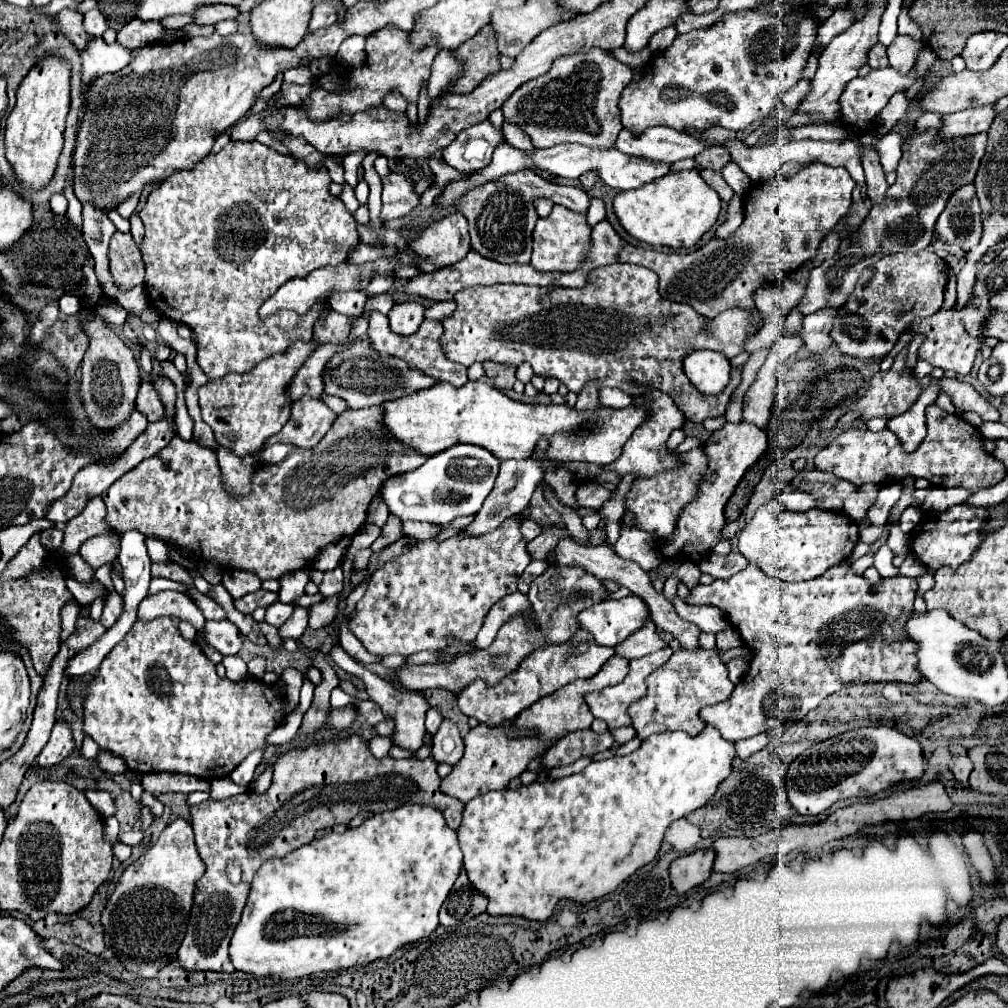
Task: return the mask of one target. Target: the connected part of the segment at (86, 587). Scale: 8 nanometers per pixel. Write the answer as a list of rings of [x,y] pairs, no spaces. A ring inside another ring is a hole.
[[[68,576],[66,578],[66,586],[70,588],[70,592],[74,592],[74,596],[76,596],[76,602],[78,604],[92,604],[96,598],[102,598],[102,600],[106,600],[108,598],[108,594],[106,594],[106,588],[98,582],[94,583],[80,583],[74,578]]]

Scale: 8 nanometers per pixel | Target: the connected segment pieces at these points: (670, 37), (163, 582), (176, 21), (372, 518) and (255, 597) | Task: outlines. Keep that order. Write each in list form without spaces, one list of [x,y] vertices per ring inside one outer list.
[[[670,26],[670,28],[664,28],[662,34],[654,34],[650,40],[648,40],[648,48],[650,50],[664,50],[668,48],[676,38],[676,30]]]
[[[152,577],[148,590],[148,595],[153,595],[162,590],[176,590],[182,593],[186,593],[186,587],[178,582],[163,578],[163,577]]]
[[[172,15],[163,18],[160,22],[166,30],[178,30],[187,24],[193,23],[194,19],[192,15]]]
[[[376,496],[374,500],[372,500],[372,504],[368,506],[368,514],[366,514],[366,522],[364,524],[374,524],[374,526],[378,526],[378,528],[382,528],[384,524],[386,524],[386,520],[388,520],[388,508],[384,506],[384,502]]]
[[[246,594],[246,596],[238,598],[238,600],[234,600],[234,604],[236,604],[236,608],[240,612],[250,614],[250,612],[254,612],[260,606],[260,594]]]

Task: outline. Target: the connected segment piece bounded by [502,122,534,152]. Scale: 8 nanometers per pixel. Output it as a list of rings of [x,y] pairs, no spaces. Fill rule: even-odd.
[[[504,122],[502,132],[504,132],[506,140],[508,140],[514,148],[520,148],[520,150],[526,150],[526,152],[534,150],[534,146],[532,146],[530,138],[528,138],[528,136],[518,128],[518,126],[514,126],[514,124],[506,124],[506,122]]]

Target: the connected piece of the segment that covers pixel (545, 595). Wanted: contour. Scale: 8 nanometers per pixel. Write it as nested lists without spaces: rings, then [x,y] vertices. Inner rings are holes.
[[[548,568],[544,576],[536,578],[528,600],[532,604],[532,620],[528,616],[516,616],[510,622],[506,622],[492,646],[486,650],[478,650],[468,656],[460,656],[458,660],[450,664],[422,664],[412,668],[398,668],[396,678],[408,686],[410,690],[428,690],[428,688],[444,688],[450,694],[458,696],[470,682],[484,680],[488,686],[496,686],[506,674],[514,672],[518,664],[536,648],[540,648],[548,640],[550,644],[564,644],[572,638],[572,632],[578,630],[576,616],[578,612],[590,608],[592,604],[600,602],[606,596],[606,590],[602,588],[600,580],[596,576],[590,576],[582,568]]]

